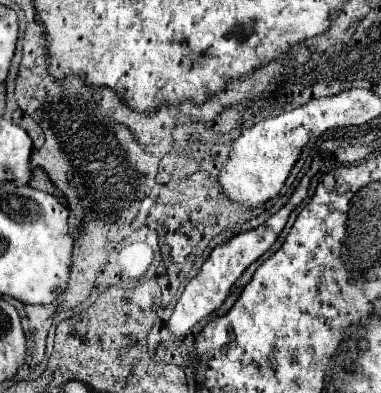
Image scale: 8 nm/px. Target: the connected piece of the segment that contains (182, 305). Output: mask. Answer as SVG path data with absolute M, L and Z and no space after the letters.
M289 204L283 206L283 208L281 208L277 214L273 214L263 226L259 226L259 228L255 228L255 230L249 230L249 232L243 232L243 234L237 234L237 236L233 236L227 244L221 244L221 246L217 246L217 248L211 252L211 256L205 260L201 272L185 286L185 292L183 292L181 298L177 300L177 306L175 306L175 310L173 310L173 314L171 314L169 322L167 322L173 336L177 336L177 338L187 336L187 334L191 332L191 328L193 328L197 322L201 322L203 318L211 316L211 314L225 302L225 298L227 298L231 286L235 284L235 280L239 280L239 276L241 276L259 256L263 256L263 254L273 246L273 242L275 242L277 236L281 234L281 230L283 230L283 226L285 226L285 222L287 222L287 218L289 218L289 214L291 214L293 208L295 208L295 206L289 206Z

